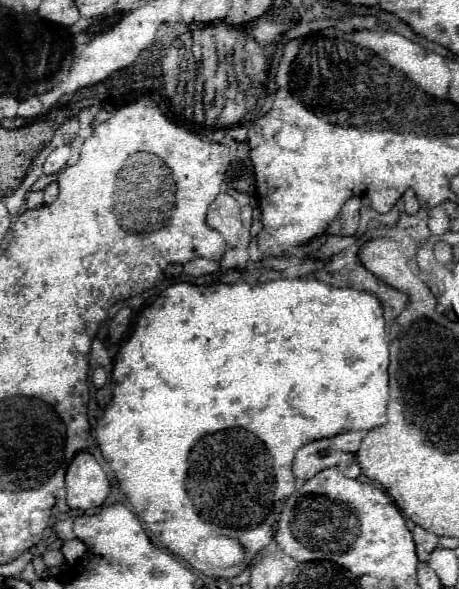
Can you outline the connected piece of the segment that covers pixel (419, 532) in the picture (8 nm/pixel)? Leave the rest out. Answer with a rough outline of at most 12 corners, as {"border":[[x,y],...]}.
{"border":[[414,528],[414,544],[420,562],[428,562],[438,548],[438,536]]}

